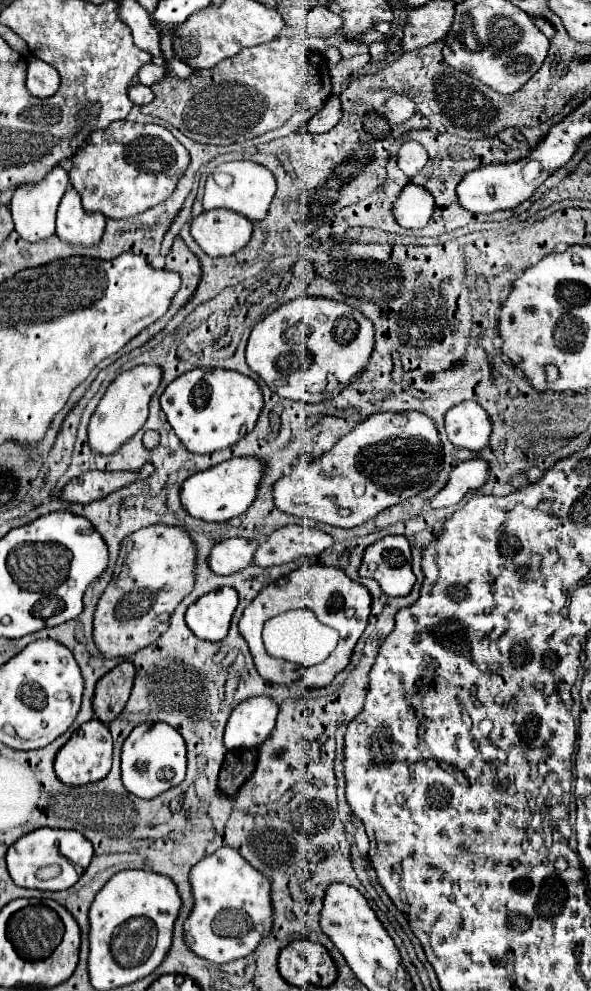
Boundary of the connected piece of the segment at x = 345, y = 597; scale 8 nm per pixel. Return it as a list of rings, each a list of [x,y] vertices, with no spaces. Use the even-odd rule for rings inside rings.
[[[319,564],[299,566],[299,568],[291,570],[283,580],[277,580],[271,586],[265,586],[257,594],[257,598],[245,608],[245,612],[239,620],[239,632],[247,640],[249,650],[253,654],[253,660],[255,660],[255,666],[257,666],[257,672],[265,680],[275,682],[275,684],[291,684],[291,682],[297,682],[297,680],[305,678],[305,684],[309,688],[323,688],[323,686],[329,686],[333,682],[335,674],[341,672],[349,664],[353,648],[355,648],[359,636],[365,632],[369,612],[371,612],[371,594],[369,594],[369,590],[365,586],[353,582],[351,578],[347,578],[343,574],[343,570],[329,568],[329,566],[319,566]],[[297,608],[313,610],[315,616],[319,618],[319,622],[335,628],[341,634],[341,638],[339,638],[339,644],[333,650],[331,658],[327,658],[325,662],[321,662],[317,666],[311,666],[311,668],[303,668],[303,666],[297,668],[295,666],[293,668],[295,678],[287,678],[287,672],[285,672],[287,664],[281,658],[271,658],[267,654],[267,650],[263,646],[261,630],[263,630],[263,624],[269,618],[275,618],[275,616],[279,616],[287,610],[297,610]]]

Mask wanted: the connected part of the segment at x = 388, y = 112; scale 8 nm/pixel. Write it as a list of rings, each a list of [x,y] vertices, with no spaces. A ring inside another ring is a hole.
[[[393,94],[383,106],[383,116],[391,124],[401,124],[413,114],[415,114],[415,102],[411,102],[411,98],[405,94]]]

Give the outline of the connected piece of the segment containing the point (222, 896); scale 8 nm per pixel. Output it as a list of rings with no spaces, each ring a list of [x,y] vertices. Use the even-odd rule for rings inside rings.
[[[219,848],[191,868],[193,910],[183,924],[185,942],[193,954],[213,964],[251,954],[271,930],[271,882],[259,874],[235,848]]]

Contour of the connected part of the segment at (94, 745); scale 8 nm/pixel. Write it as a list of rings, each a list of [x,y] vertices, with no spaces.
[[[99,720],[85,722],[79,730],[75,730],[69,742],[55,756],[55,774],[63,784],[83,786],[97,780],[103,780],[111,770],[111,732],[107,724]]]

